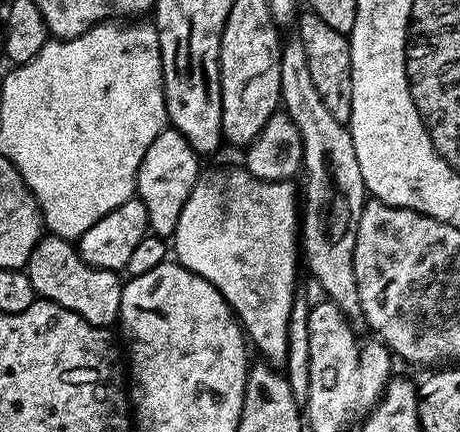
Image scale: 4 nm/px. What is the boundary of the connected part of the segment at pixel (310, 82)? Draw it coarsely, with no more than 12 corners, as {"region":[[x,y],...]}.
{"region":[[299,35],[280,46],[300,132],[302,261],[364,325],[354,243],[366,200],[351,128],[334,119]]}

